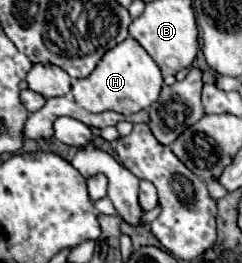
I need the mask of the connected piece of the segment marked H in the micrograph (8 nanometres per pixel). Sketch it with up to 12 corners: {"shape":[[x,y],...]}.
{"shape":[[133,37],[73,79],[91,113],[131,115],[157,101],[163,77]]}

